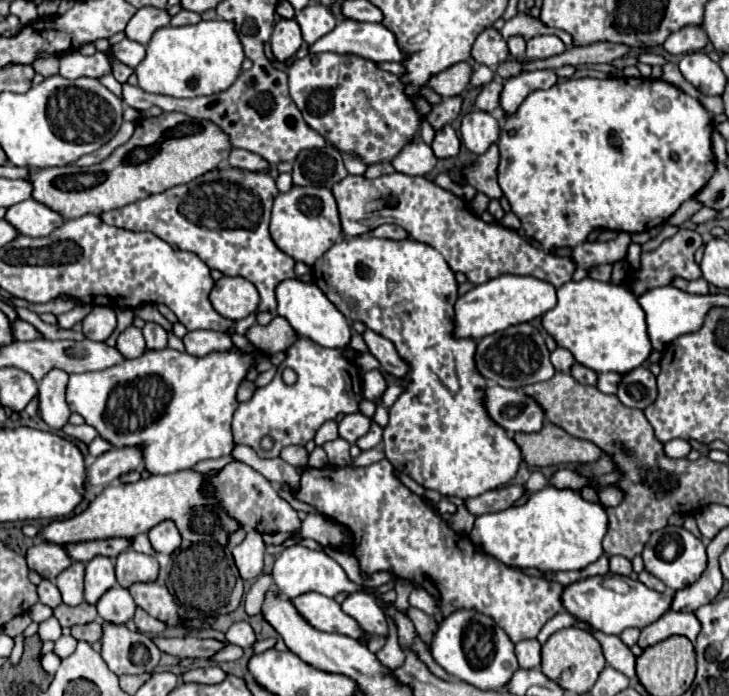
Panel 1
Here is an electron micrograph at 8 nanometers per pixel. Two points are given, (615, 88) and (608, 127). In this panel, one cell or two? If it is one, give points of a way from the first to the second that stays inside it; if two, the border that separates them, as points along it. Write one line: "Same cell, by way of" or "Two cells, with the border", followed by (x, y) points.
Same cell, by way of (605, 128)

